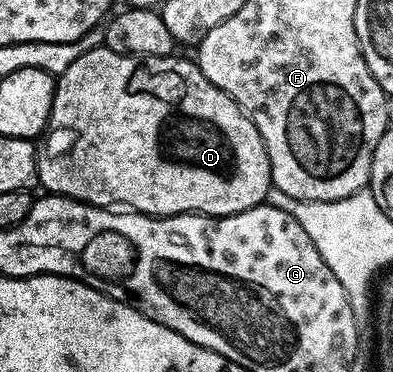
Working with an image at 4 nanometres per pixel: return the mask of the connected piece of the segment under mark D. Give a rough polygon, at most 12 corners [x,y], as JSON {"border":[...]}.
{"border":[[78,55],[41,190],[229,217],[273,183],[195,60]]}

